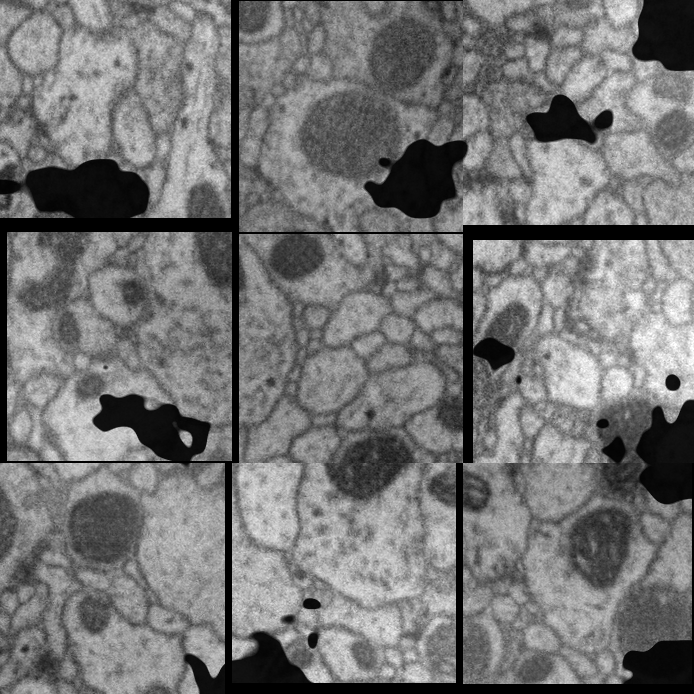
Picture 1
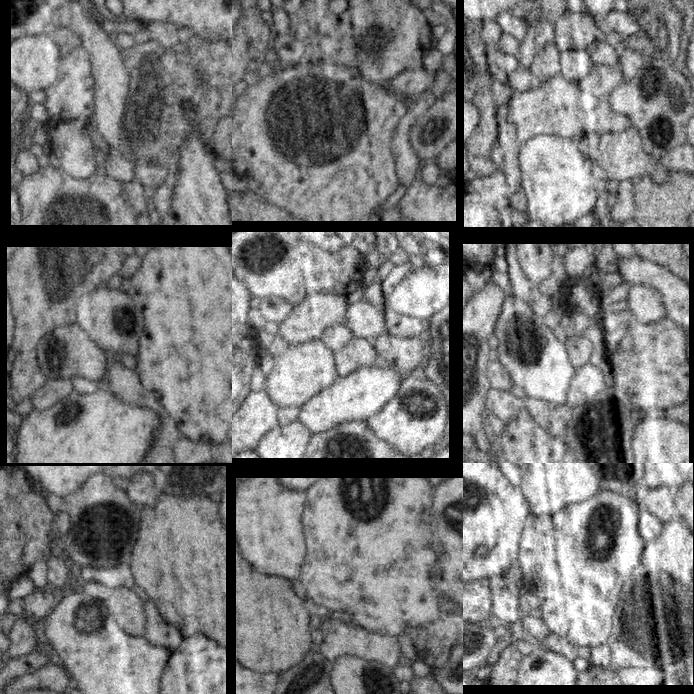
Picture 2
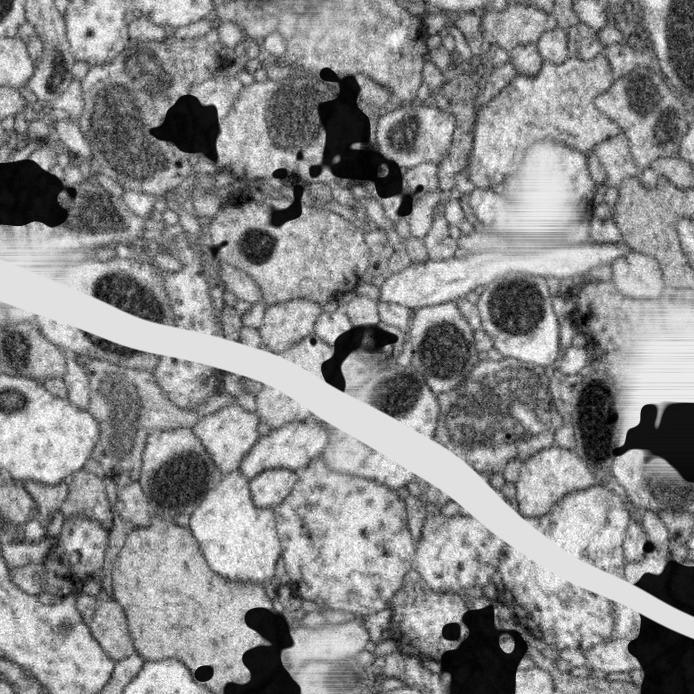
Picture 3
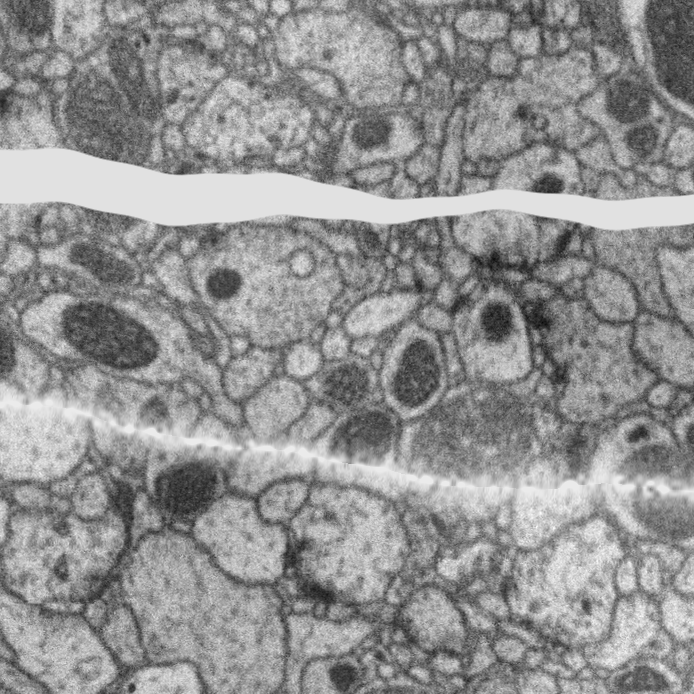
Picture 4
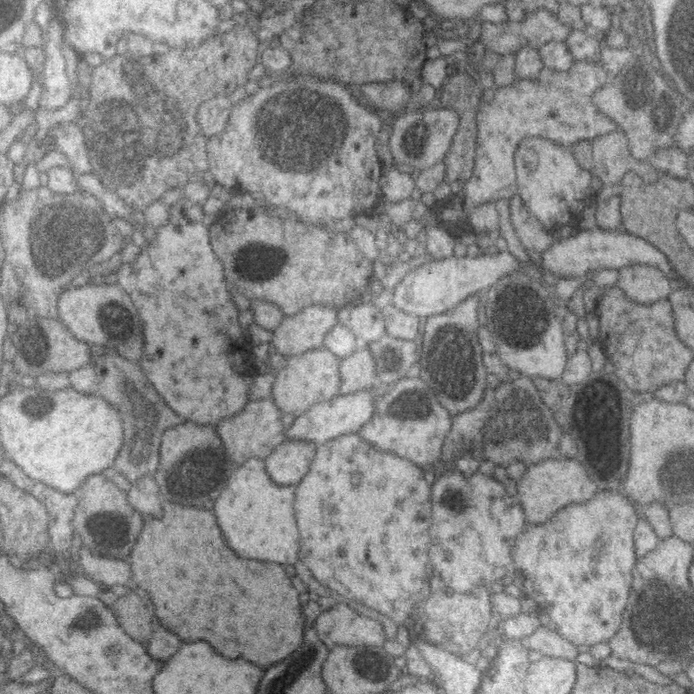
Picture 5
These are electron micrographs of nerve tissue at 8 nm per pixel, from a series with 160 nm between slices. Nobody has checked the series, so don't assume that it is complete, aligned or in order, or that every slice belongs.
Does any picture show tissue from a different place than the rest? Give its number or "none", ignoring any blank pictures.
none

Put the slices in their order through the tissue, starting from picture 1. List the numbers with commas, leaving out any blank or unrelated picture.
1, 2, 5, 3, 4

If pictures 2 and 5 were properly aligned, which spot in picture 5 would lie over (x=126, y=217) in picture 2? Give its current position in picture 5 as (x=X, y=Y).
(x=112, y=230)

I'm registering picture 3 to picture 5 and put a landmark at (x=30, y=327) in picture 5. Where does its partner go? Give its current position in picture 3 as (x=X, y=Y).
(x=24, y=332)

